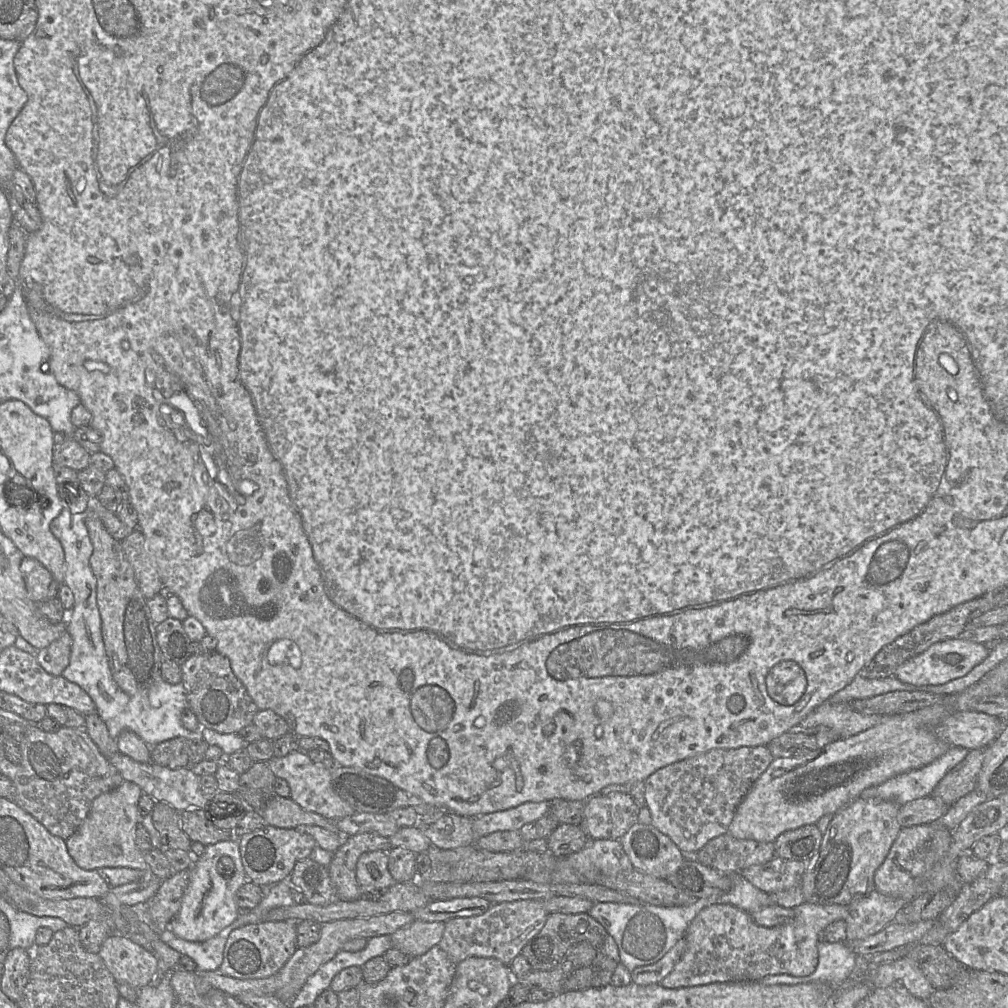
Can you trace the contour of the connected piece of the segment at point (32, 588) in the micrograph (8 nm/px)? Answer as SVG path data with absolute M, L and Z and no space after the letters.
M24 556L20 570L24 577L27 593L33 602L57 597L60 584L39 561Z

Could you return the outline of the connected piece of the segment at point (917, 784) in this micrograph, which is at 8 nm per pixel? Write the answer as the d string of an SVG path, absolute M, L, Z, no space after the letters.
M950 747L930 764L866 789L860 797L892 801L903 806L912 800L931 796L941 779L961 762L967 753L965 748Z

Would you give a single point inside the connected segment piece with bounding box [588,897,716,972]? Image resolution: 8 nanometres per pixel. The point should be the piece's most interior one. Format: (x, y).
(644, 933)

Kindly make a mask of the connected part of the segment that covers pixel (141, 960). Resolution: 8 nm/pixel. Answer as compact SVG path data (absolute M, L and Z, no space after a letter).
M108 936L98 953L106 968L112 974L117 984L126 983L134 988L140 989L150 985L156 979L158 959L152 952L147 951L142 946L134 943L126 936Z

